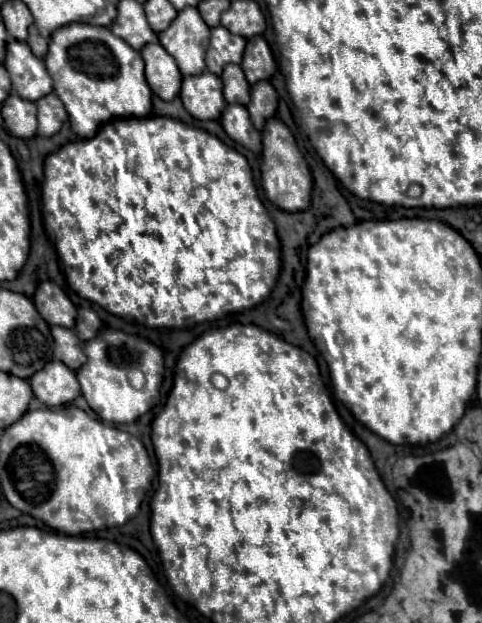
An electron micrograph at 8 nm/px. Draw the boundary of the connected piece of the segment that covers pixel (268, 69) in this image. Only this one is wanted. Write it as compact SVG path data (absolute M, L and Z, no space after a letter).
M256 35L254 39L248 39L246 55L242 59L242 71L248 79L248 83L254 85L258 81L270 79L274 75L274 69L276 69L276 63L274 63L274 57L272 57L270 47L264 41L264 37Z

